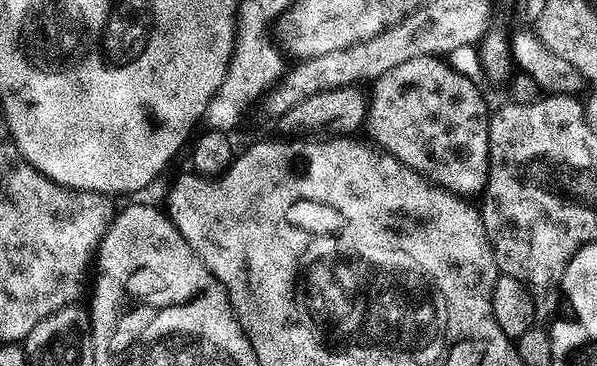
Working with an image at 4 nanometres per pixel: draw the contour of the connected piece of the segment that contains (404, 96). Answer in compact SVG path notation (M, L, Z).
M436 56L411 58L376 81L367 106L368 139L403 166L466 198L484 193L489 177L489 121L481 92Z

